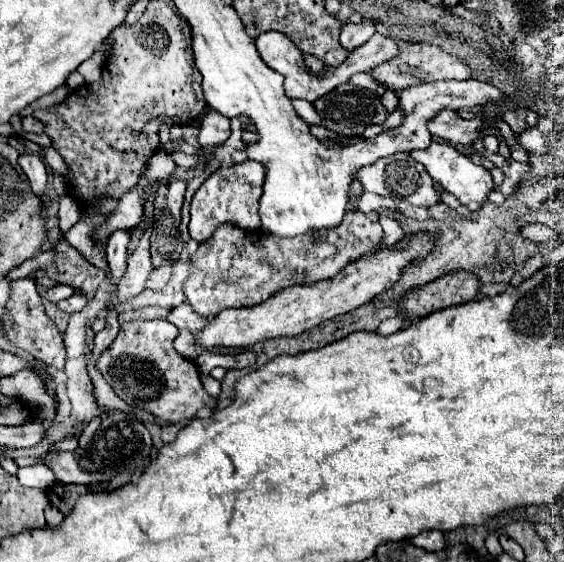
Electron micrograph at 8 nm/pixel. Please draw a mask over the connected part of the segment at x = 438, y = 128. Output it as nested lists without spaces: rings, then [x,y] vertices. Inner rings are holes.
[[[443,108],[429,120],[429,132],[437,140],[445,140],[459,146],[473,146],[477,138],[483,138],[481,118],[463,118],[457,110]]]

